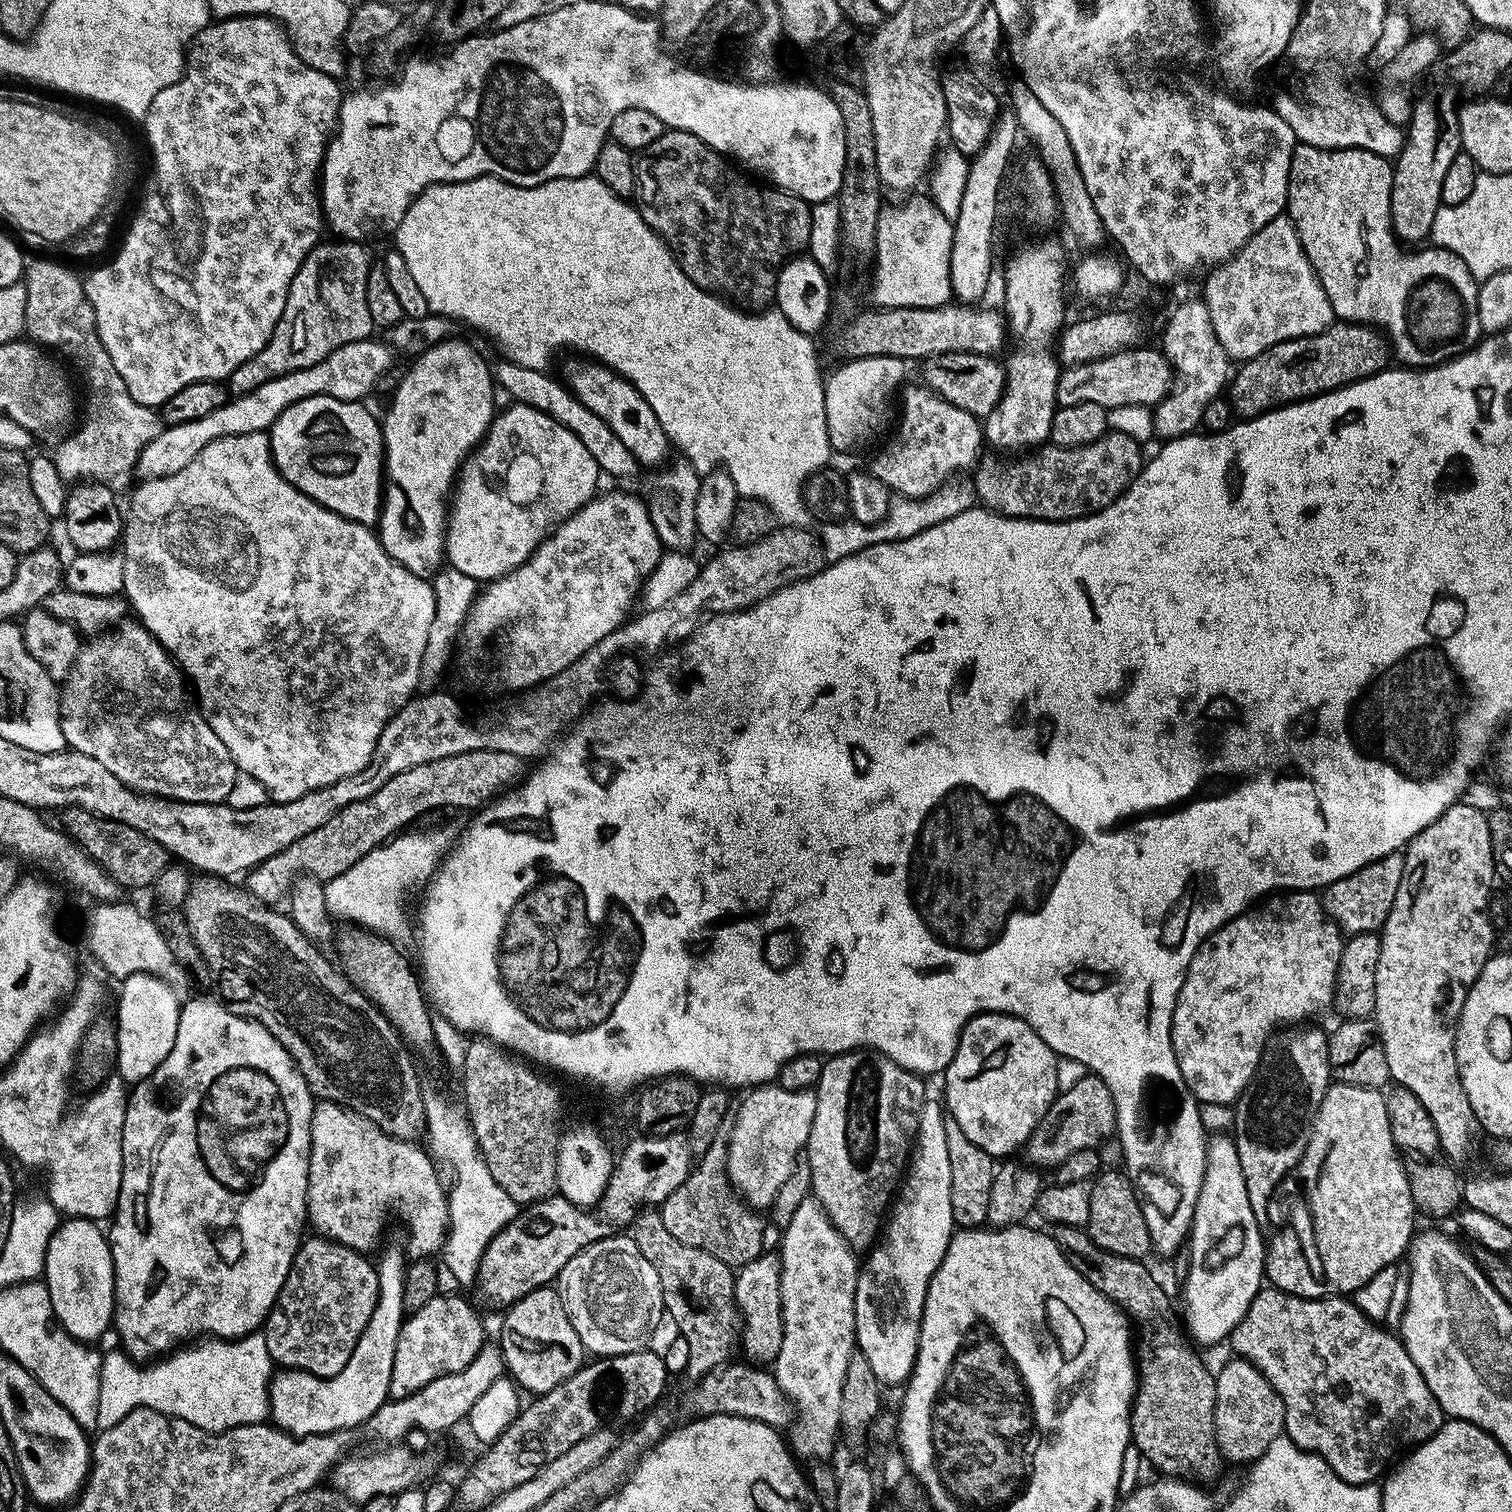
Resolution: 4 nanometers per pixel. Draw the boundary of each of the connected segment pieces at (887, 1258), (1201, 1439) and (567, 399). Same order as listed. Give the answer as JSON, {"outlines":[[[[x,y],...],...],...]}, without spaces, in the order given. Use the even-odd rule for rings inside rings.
{"outlines":[[[[928,1098],[924,1101],[914,1147],[899,1185],[898,1195],[891,1205],[886,1227],[878,1243],[867,1253],[868,1261],[865,1264],[863,1261],[856,1278],[856,1348],[863,1352],[872,1369],[877,1374],[882,1374],[885,1385],[903,1385],[912,1375],[928,1284],[946,1254],[954,1231],[950,1210],[950,1149],[946,1146],[944,1125],[946,1112],[941,1101],[936,1100]]],[[[1057,1224],[1050,1232],[1052,1240],[1063,1250],[1074,1270],[1094,1286],[1107,1300],[1113,1300],[1117,1308],[1129,1321],[1141,1324],[1140,1348],[1138,1344],[1138,1383],[1136,1395],[1132,1398],[1132,1438],[1131,1443],[1153,1464],[1161,1468],[1161,1473],[1172,1478],[1183,1478],[1189,1482],[1212,1480],[1220,1472],[1222,1457],[1216,1441],[1214,1426],[1214,1406],[1216,1405],[1216,1378],[1213,1369],[1208,1369],[1200,1361],[1197,1349],[1186,1339],[1185,1333],[1172,1325],[1168,1317],[1168,1296],[1156,1276],[1147,1268],[1144,1260],[1135,1260],[1110,1250],[1102,1250],[1090,1239],[1084,1228]]],[[[507,358],[501,361],[501,364],[495,365],[494,368],[494,380],[499,388],[508,390],[515,403],[540,410],[562,426],[566,426],[566,430],[570,430],[570,434],[575,434],[582,441],[582,446],[586,446],[586,450],[594,454],[594,462],[598,462],[601,473],[605,477],[617,476],[620,480],[628,480],[638,471],[634,454],[630,454],[630,450],[622,446],[618,434],[614,434],[614,430],[610,430],[610,426],[606,426],[606,422],[602,422],[602,418],[594,414],[594,410],[586,410],[586,406],[582,406],[582,402],[574,395],[571,388],[565,386],[559,379],[556,381],[554,377],[548,376],[547,371],[539,372]]]]}

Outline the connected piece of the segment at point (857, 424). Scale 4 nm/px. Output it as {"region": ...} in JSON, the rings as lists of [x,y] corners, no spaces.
{"region":[[[889,356],[850,360],[841,365],[832,377],[827,377],[824,385],[828,437],[837,453],[860,448],[883,430],[888,420],[888,411],[892,408],[892,399],[897,399],[905,383],[906,368],[905,361]]]}

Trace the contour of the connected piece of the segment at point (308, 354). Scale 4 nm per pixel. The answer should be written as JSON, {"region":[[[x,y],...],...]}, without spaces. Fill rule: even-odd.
{"region":[[[341,239],[335,243],[321,242],[310,250],[298,274],[294,274],[294,282],[290,282],[286,306],[282,318],[278,318],[274,326],[274,334],[270,334],[266,346],[262,346],[258,354],[242,362],[228,377],[229,393],[241,396],[275,376],[306,370],[306,366],[322,362],[334,354],[334,350],[373,335],[370,310],[366,310],[366,278],[374,260],[363,243]]]}

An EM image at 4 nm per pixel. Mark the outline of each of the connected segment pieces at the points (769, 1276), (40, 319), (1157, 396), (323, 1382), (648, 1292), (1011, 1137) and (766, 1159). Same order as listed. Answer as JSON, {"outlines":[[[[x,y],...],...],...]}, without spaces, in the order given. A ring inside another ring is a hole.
{"outlines":[[[[765,1250],[758,1258],[746,1262],[735,1273],[734,1298],[738,1313],[738,1344],[749,1361],[757,1366],[771,1365],[782,1350],[782,1274],[780,1258],[775,1251]]],[[[36,260],[27,265],[22,283],[26,290],[24,332],[27,339],[53,353],[61,352],[84,379],[84,421],[54,453],[61,481],[105,484],[113,490],[124,488],[128,483],[131,485],[144,445],[162,431],[157,409],[134,402],[114,370],[114,364],[96,333],[94,310],[84,293],[81,277],[52,260]]],[[[1159,347],[1127,348],[1101,360],[1085,364],[1070,364],[1061,371],[1056,390],[1056,402],[1061,408],[1078,406],[1078,402],[1098,402],[1103,408],[1118,406],[1155,406],[1168,395],[1174,383],[1174,373]]],[[[403,1251],[400,1252],[388,1252],[378,1260],[380,1275],[378,1306],[370,1316],[366,1330],[362,1330],[362,1338],[358,1338],[358,1346],[354,1346],[354,1354],[350,1354],[350,1362],[346,1362],[346,1366],[342,1366],[338,1374],[325,1378],[309,1372],[280,1370],[273,1375],[268,1390],[268,1406],[270,1420],[275,1427],[281,1428],[291,1436],[327,1436],[330,1432],[356,1430],[359,1424],[360,1427],[367,1425],[368,1419],[389,1399],[390,1370],[394,1370],[394,1346],[398,1342],[400,1327],[404,1325],[406,1319],[404,1310],[406,1256]]],[[[628,1234],[607,1236],[574,1254],[574,1258],[562,1266],[554,1287],[560,1293],[570,1326],[578,1333],[585,1353],[596,1358],[647,1349],[652,1331],[666,1316],[658,1270],[650,1266]]],[[[981,1012],[973,1016],[960,1036],[954,1058],[942,1073],[942,1100],[947,1115],[956,1120],[958,1126],[962,1126],[962,1134],[966,1134],[974,1146],[982,1146],[986,1154],[993,1158],[1011,1157],[1015,1148],[1016,1151],[1023,1149],[1028,1143],[1030,1134],[1057,1098],[1057,1059],[1050,1045],[1019,1016],[1008,1016],[1005,1012]]],[[[756,1086],[745,1096],[748,1097],[741,1102],[740,1109],[736,1112],[736,1121],[733,1124],[731,1121],[730,1131],[726,1136],[728,1177],[745,1204],[749,1204],[751,1208],[757,1210],[768,1210],[771,1209],[774,1198],[778,1198],[778,1190],[782,1190],[782,1182],[786,1182],[786,1178],[790,1178],[790,1170],[794,1170],[797,1156],[805,1151],[810,1126],[814,1122],[816,1093],[812,1090],[795,1092],[779,1086]]]]}

